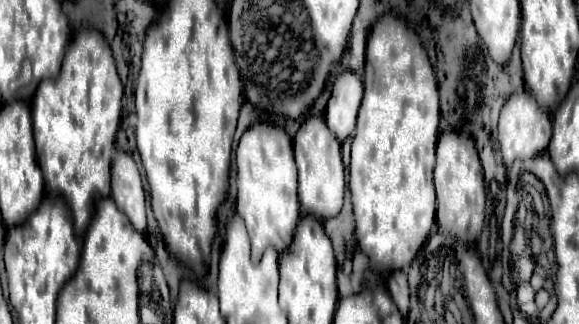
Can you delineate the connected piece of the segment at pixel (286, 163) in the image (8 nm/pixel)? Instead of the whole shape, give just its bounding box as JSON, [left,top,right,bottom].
[237,123,301,263]

